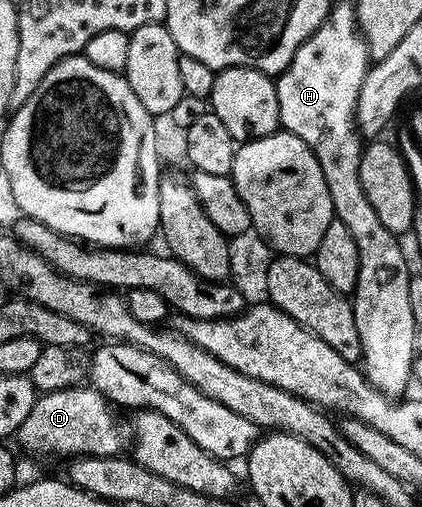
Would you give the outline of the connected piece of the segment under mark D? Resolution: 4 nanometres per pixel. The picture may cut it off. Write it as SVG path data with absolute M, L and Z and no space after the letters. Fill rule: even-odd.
M87 384L66 390L40 393L33 412L25 416L17 441L31 454L63 454L62 456L113 456L122 451L123 434L119 422L111 415L112 407L100 390Z

